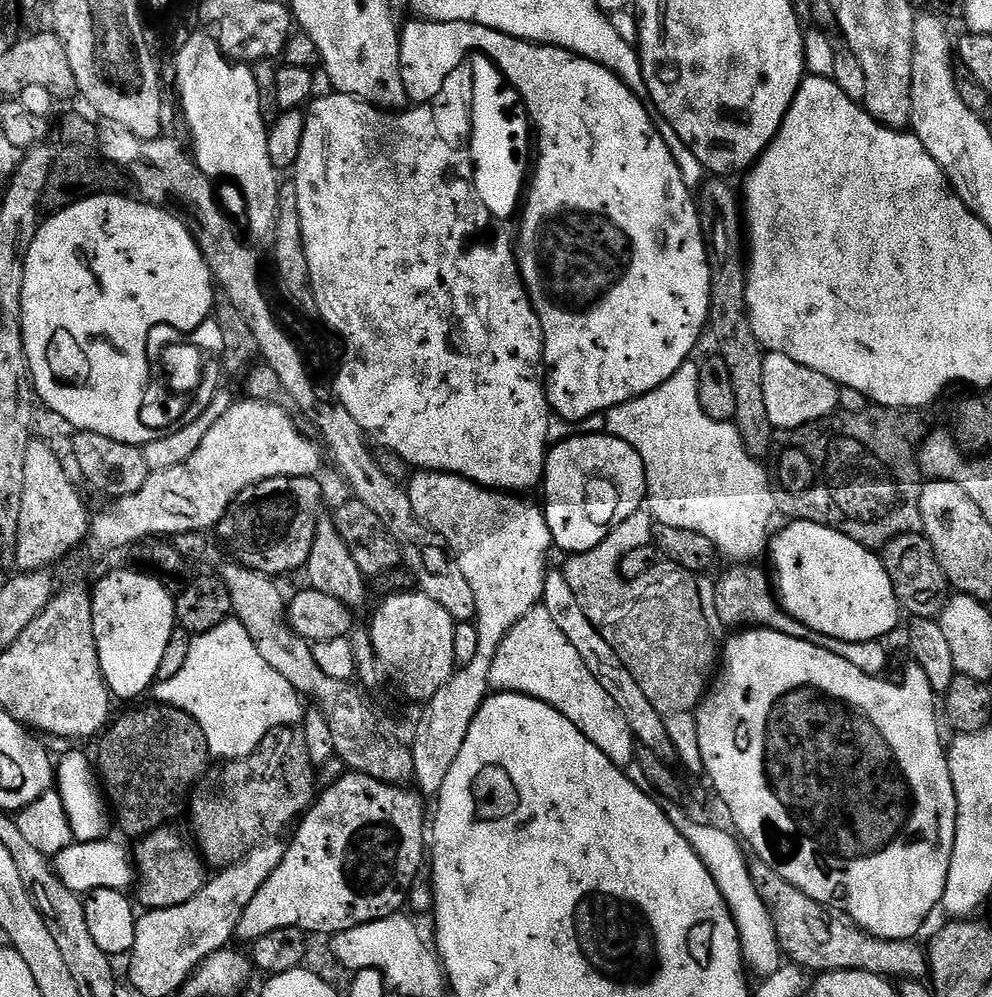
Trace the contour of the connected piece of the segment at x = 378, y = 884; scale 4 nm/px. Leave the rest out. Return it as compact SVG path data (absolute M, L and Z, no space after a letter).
M349 771L344 775L348 776L334 781L325 792L323 789L312 807L304 813L298 827L295 829L295 832L297 832L296 837L292 840L292 845L289 843L285 847L284 857L278 866L278 870L274 870L274 874L270 874L270 878L266 878L262 890L258 890L258 894L254 894L254 898L250 898L250 906L246 906L246 910L236 927L236 936L239 939L242 938L245 942L251 942L262 938L262 934L270 934L274 930L282 930L283 928L300 928L305 934L313 934L312 932L328 932L327 934L345 932L354 926L362 926L366 922L374 922L387 916L397 915L407 905L410 882L414 882L414 874L418 874L420 865L425 863L426 860L425 801L422 799L419 791L409 790L404 786L383 784L374 778L363 776L353 771Z

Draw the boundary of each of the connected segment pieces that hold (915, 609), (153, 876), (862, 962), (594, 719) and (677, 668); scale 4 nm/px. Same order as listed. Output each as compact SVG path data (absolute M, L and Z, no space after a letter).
M913 534L899 536L882 549L884 569L894 586L896 601L909 617L936 620L950 599L950 585L927 536Z
M165 826L135 841L134 868L139 875L140 872L144 875L144 885L140 888L141 909L182 906L197 896L210 879L209 869L199 851L189 841L188 845L174 829L175 827Z
M753 859L748 869L754 886L762 902L770 910L776 927L776 940L780 951L788 956L793 965L812 974L825 972L869 972L875 976L893 978L900 976L901 981L923 981L928 973L928 953L912 940L883 940L869 936L853 920L840 914L832 920L833 913L824 905L798 890L786 878L782 878L766 862Z
M544 607L533 608L530 614L526 614L512 627L510 634L506 634L494 666L491 667L488 686L496 692L521 692L523 696L533 696L535 700L546 702L551 708L570 718L570 722L574 722L574 726L578 726L578 730L582 730L582 734L586 734L586 738L590 738L590 742L594 742L594 746L598 746L598 750L602 750L602 754L606 754L610 762L622 769L627 769L633 763L638 745L626 718L622 718L622 710L614 706L614 698L610 698L610 694L602 690L598 678L594 678L594 674L590 674L590 670L582 662L582 654L578 654L578 650L574 650L574 646L566 642L566 634L562 634L562 630L554 626L554 621L550 614L546 614Z
M641 510L630 514L630 518L622 522L622 526L615 528L598 546L594 546L594 550L569 555L565 559L568 561L562 565L562 571L582 610L586 610L586 618L590 618L594 630L598 630L598 634L602 634L602 638L610 642L614 654L618 654L618 658L622 658L622 666L626 666L626 670L634 674L634 682L642 686L642 691L654 710L666 717L692 712L700 707L718 668L718 640L712 635L708 625L708 613L702 606L696 585L697 577L693 573L687 572L685 568L678 568L671 562L664 562L652 568L650 574L637 580L625 580L620 575L620 563L624 561L626 554L630 554L630 550L647 548L653 543L653 525L651 511Z

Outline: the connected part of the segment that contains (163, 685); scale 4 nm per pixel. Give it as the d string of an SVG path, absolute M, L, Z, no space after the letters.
M235 618L223 620L214 630L210 630L201 636L192 637L190 654L186 657L186 663L182 670L174 674L174 678L159 681L151 689L155 703L160 706L176 708L187 716L193 716L202 726L202 734L206 734L209 753L216 756L220 762L231 762L251 756L259 748L261 742L275 728L296 726L303 721L306 708L303 708L300 693L294 691L290 682L278 674L278 670L272 667L258 654L258 646L246 634L242 622Z

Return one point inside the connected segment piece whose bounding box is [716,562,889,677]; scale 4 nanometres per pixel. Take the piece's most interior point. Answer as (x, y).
(745, 598)

